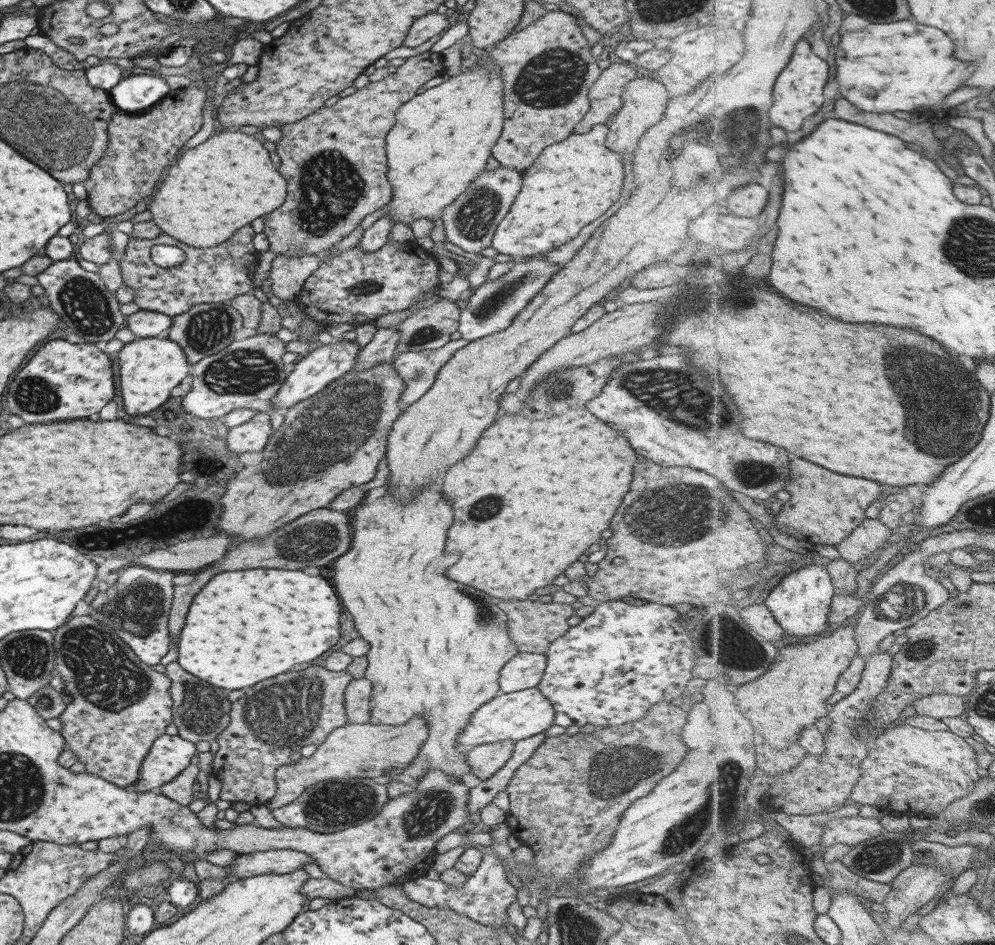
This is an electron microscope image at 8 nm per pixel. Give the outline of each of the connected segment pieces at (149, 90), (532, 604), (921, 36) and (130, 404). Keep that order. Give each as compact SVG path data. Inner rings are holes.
M131 74L119 80L108 94L119 111L139 113L161 100L169 89L166 80L157 75Z
M497 599L497 608L507 615L507 636L517 647L518 652L544 654L550 642L563 636L568 629L567 618L574 615L569 604L540 601L523 601Z
M903 19L887 24L869 23L859 32L842 30L840 34L839 51L835 55L836 70L839 70L837 82L843 96L865 112L913 112L921 106L937 110L973 74L973 66L955 58L955 42L939 28Z
M136 338L121 347L119 352L119 392L127 414L145 414L161 406L169 392L187 376L185 353L179 345L163 338Z

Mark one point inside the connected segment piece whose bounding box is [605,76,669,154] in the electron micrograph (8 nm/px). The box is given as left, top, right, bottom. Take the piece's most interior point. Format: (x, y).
(643, 100)

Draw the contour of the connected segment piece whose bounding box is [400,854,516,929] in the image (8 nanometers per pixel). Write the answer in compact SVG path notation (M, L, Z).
M482 854L478 867L457 888L447 888L440 879L429 880L425 876L411 879L400 885L409 900L424 907L436 907L455 911L479 924L495 929L502 929L508 923L505 909L515 899L516 890L505 878L506 870L499 859L489 854Z

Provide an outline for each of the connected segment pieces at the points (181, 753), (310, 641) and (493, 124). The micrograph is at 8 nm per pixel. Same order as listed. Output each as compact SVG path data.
M163 733L151 744L141 761L137 782L128 789L145 792L160 787L191 764L196 754L193 743L182 740L180 736Z
M275 568L221 572L211 576L211 580L193 596L189 604L185 626L179 634L177 662L185 672L227 692L253 686L263 678L289 670L293 664L315 660L331 648L339 640L339 610L341 606L333 588L319 576Z
M477 63L455 76L444 77L444 81L439 85L421 90L412 96L395 111L393 126L385 135L385 176L393 189L383 216L387 216L392 225L402 222L408 226L419 218L427 218L431 222L441 218L443 208L447 208L447 204L457 199L485 168L485 162L491 156L491 148L500 135L502 124L501 73L493 68L484 69Z

